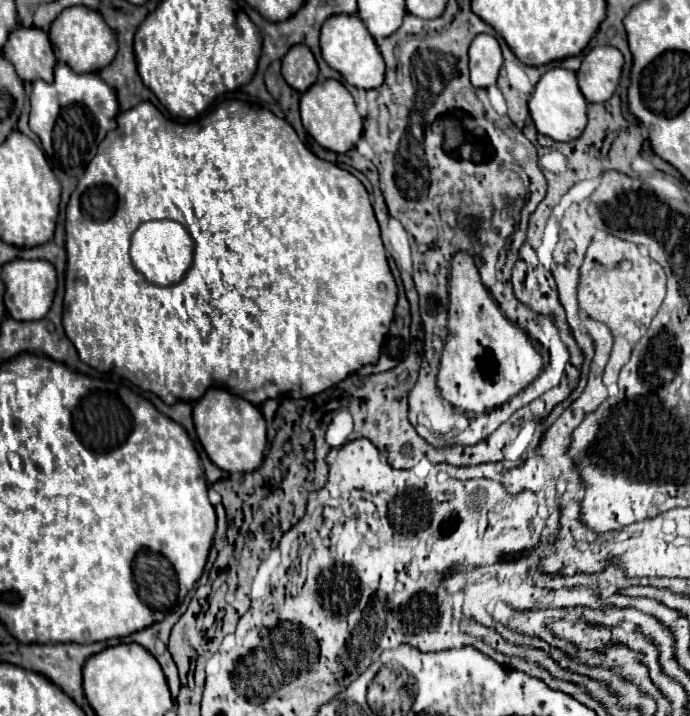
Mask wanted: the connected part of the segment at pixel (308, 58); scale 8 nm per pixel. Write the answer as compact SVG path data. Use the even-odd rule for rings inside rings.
M304 45L292 47L282 59L282 75L292 89L304 93L318 77L318 65L312 51Z

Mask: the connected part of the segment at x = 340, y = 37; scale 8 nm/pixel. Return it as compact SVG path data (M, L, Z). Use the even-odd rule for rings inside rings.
M332 15L332 19L324 21L320 29L320 49L324 61L336 69L346 83L360 87L360 89L374 89L380 87L384 81L384 61L376 47L374 37L368 33L364 23L358 15Z

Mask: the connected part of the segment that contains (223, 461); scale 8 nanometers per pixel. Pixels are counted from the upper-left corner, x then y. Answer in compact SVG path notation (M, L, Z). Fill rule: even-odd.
M208 389L194 405L194 425L198 439L212 459L226 473L254 471L262 463L262 453L268 443L266 421L256 405L228 393L226 389Z

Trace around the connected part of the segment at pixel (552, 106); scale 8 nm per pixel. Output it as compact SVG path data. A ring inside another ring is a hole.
M562 67L546 71L540 77L540 81L536 83L534 93L528 101L528 107L530 107L530 115L536 123L536 129L554 141L570 143L570 141L578 139L586 127L586 99L578 89L574 71L568 71Z

